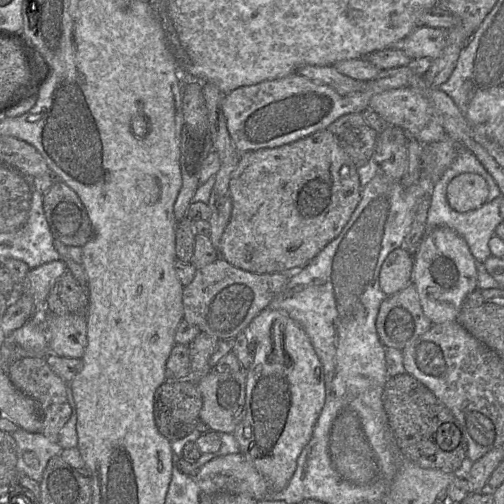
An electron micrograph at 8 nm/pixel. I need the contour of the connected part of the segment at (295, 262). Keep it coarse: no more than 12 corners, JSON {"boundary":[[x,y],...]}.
{"boundary":[[328,129],[241,155],[220,255],[294,272],[346,226],[358,168]]}

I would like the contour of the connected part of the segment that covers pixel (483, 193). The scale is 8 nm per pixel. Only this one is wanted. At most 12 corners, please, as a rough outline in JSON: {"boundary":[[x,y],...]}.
{"boundary":[[462,173],[446,195],[452,209],[468,212],[488,201],[479,174]]}

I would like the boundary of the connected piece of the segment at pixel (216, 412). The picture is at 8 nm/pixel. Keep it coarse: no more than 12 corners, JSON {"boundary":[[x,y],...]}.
{"boundary":[[244,369],[197,382],[200,420],[233,434],[246,414]]}

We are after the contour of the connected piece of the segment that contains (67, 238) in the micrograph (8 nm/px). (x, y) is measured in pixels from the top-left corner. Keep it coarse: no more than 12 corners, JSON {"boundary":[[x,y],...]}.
{"boundary":[[56,181],[43,198],[45,217],[66,246],[94,234],[78,194]]}

